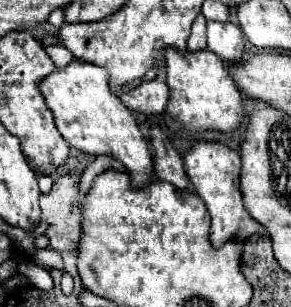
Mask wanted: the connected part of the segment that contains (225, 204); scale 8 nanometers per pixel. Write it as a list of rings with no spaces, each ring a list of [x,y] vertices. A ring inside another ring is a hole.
[[[193,142],[193,148],[185,154],[183,162],[197,196],[205,202],[211,214],[209,240],[213,248],[219,248],[229,240],[245,242],[249,236],[267,236],[267,230],[263,230],[263,226],[259,226],[259,222],[255,222],[243,206],[243,196],[239,188],[241,158],[237,152],[221,142]]]

